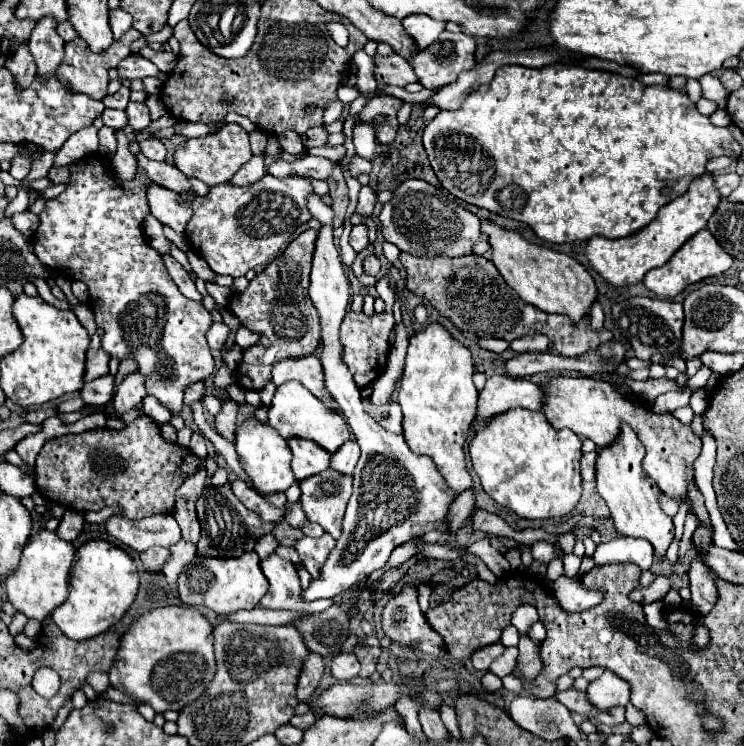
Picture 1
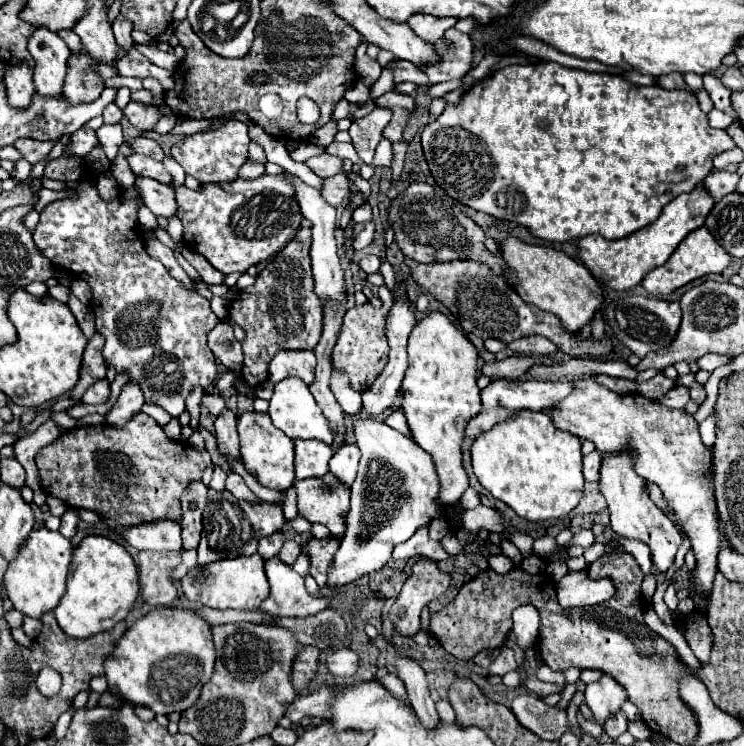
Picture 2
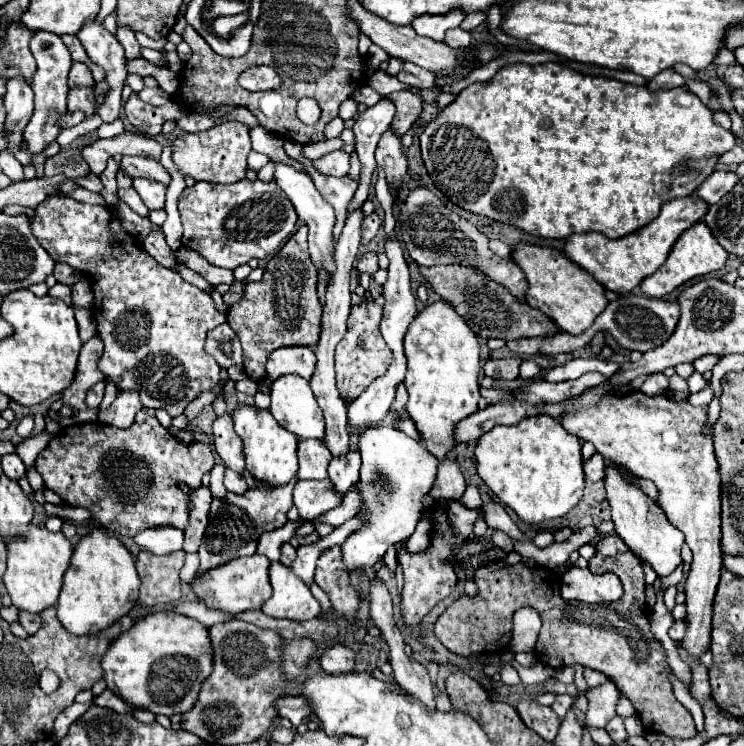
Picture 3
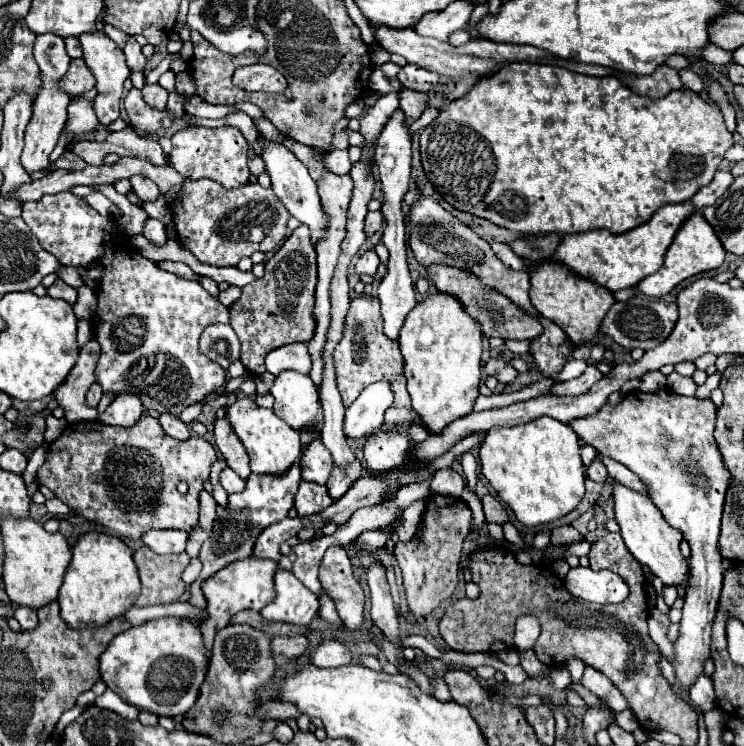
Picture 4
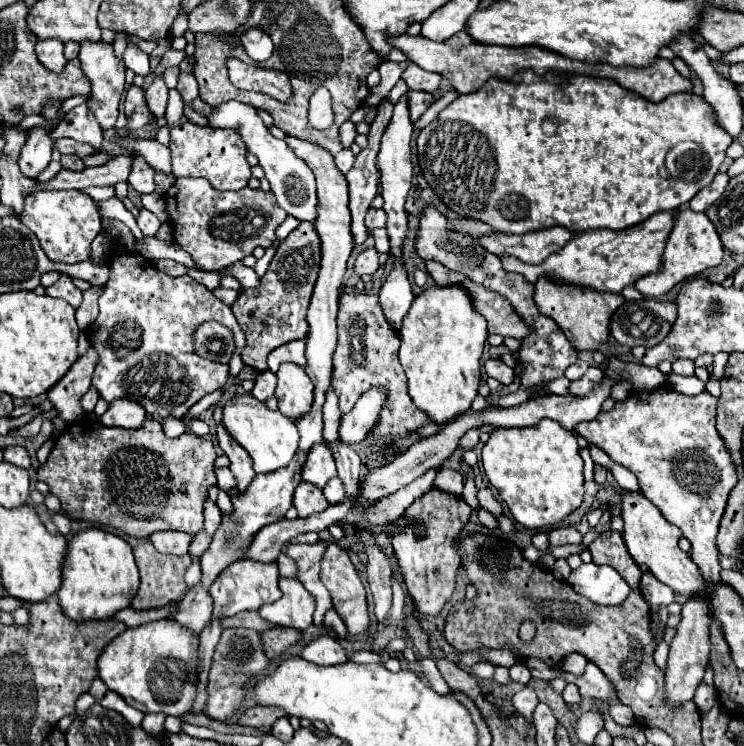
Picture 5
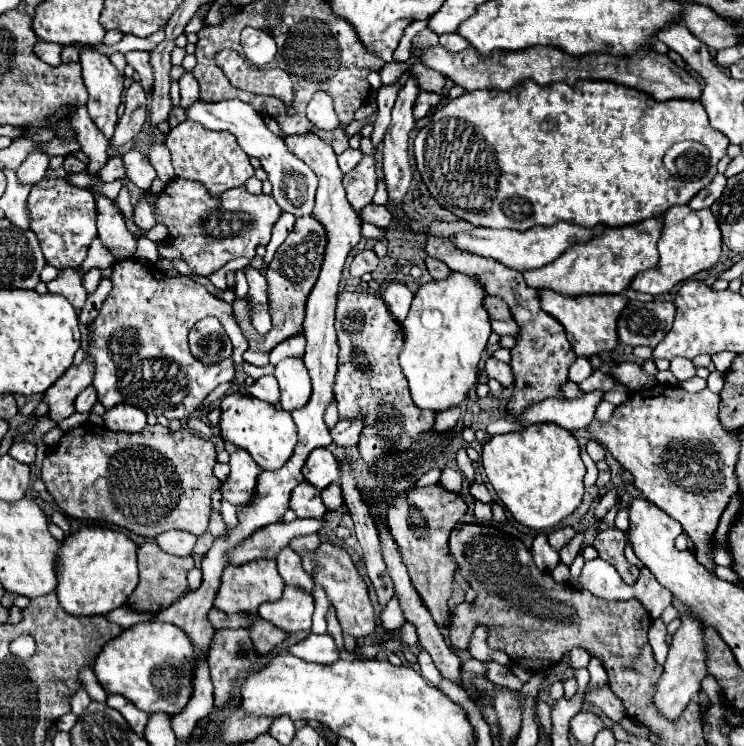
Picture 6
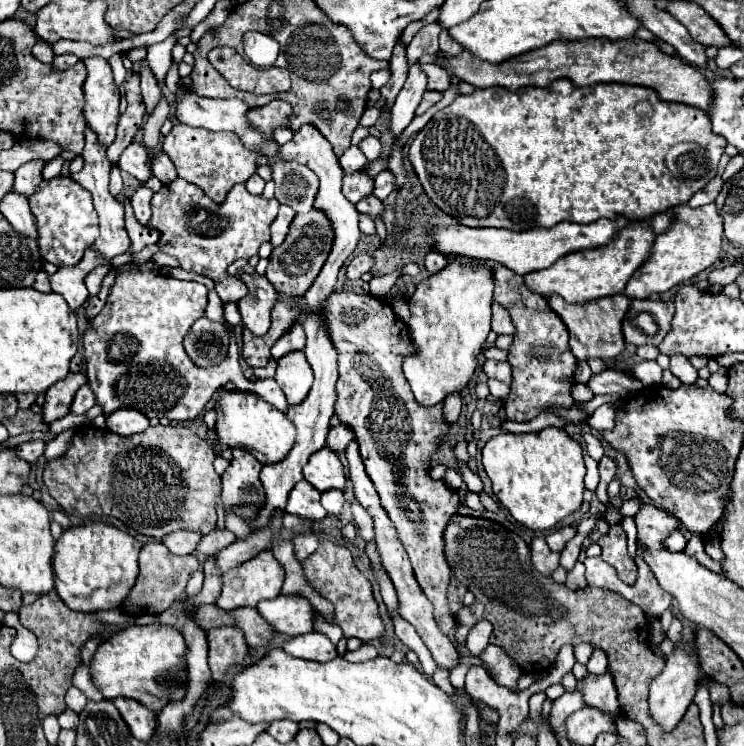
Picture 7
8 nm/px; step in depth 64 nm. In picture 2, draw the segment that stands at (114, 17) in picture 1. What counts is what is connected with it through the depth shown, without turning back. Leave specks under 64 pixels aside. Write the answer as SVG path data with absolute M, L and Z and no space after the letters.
M122 14L116 16L116 20L112 22L112 28L114 28L114 36L116 36L116 42L118 46L122 48L134 48L134 42L130 38L130 32L132 32L132 22L128 18L124 18Z

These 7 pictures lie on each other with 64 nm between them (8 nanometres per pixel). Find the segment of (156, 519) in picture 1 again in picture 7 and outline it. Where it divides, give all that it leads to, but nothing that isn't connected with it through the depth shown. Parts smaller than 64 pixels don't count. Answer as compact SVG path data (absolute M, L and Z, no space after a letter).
M170 532L168 536L162 538L162 544L178 556L186 556L186 554L194 554L198 542L200 542L200 534L198 532Z

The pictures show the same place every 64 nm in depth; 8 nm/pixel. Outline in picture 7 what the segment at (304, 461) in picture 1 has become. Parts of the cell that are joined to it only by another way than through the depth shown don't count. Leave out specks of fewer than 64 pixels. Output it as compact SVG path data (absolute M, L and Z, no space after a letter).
M322 448L318 452L314 452L308 460L308 464L304 466L304 478L318 490L318 492L326 492L330 488L338 488L342 490L346 484L346 476L344 476L344 468L340 458L328 450Z

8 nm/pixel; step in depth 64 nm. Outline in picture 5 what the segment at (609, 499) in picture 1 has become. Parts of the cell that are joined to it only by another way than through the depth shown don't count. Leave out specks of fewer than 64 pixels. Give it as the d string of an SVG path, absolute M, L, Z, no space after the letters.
M626 492L620 502L620 516L624 520L622 538L626 542L630 556L638 564L648 566L650 572L660 582L670 586L676 594L684 594L686 598L690 598L694 594L708 594L710 592L710 584L704 582L696 564L692 564L690 556L678 548L678 540L682 538L682 532L676 526L668 524L668 520L664 520L662 512L644 494Z

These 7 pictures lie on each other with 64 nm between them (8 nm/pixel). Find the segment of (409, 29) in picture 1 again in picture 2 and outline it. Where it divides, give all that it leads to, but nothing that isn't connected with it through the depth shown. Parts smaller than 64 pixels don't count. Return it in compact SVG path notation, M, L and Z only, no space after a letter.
M416 14L408 18L408 26L412 28L412 32L416 32L416 36L420 36L422 40L428 40L430 44L434 44L448 28L452 28L454 22L456 20L452 18L434 18L424 14Z

